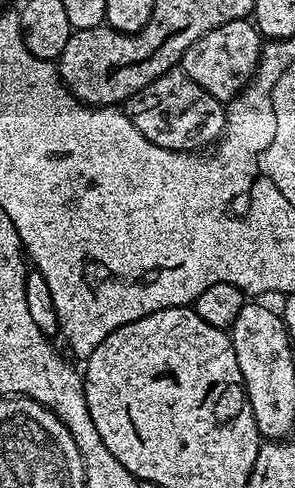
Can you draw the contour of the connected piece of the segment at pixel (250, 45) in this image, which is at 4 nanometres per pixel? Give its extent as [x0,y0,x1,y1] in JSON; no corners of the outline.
[179,18,262,102]

